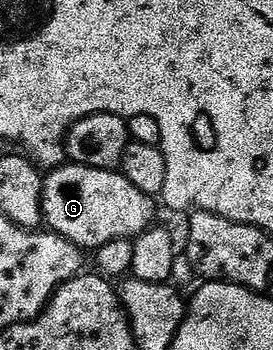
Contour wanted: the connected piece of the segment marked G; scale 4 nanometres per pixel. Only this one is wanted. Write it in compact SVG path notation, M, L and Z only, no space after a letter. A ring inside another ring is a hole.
M62 165L50 170L41 185L44 226L82 249L96 249L120 239L136 240L154 226L153 203L150 196L139 193L139 189L117 171Z

